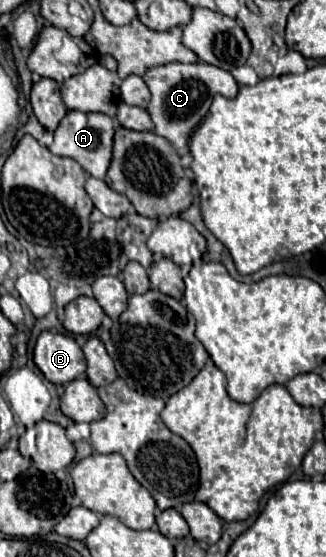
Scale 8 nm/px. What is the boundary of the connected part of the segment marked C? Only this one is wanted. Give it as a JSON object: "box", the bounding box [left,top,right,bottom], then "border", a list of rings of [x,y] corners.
{"box":[143,62,239,156],"border":[[[171,62],[171,64],[161,64],[161,66],[151,66],[145,72],[143,80],[151,90],[151,102],[145,110],[149,112],[149,116],[155,124],[153,132],[157,136],[167,138],[179,156],[189,152],[191,132],[207,114],[207,110],[213,102],[213,96],[221,94],[225,98],[235,98],[237,90],[239,90],[235,78],[227,70],[221,70],[221,68],[205,64],[205,62],[195,62],[195,64]]]}

